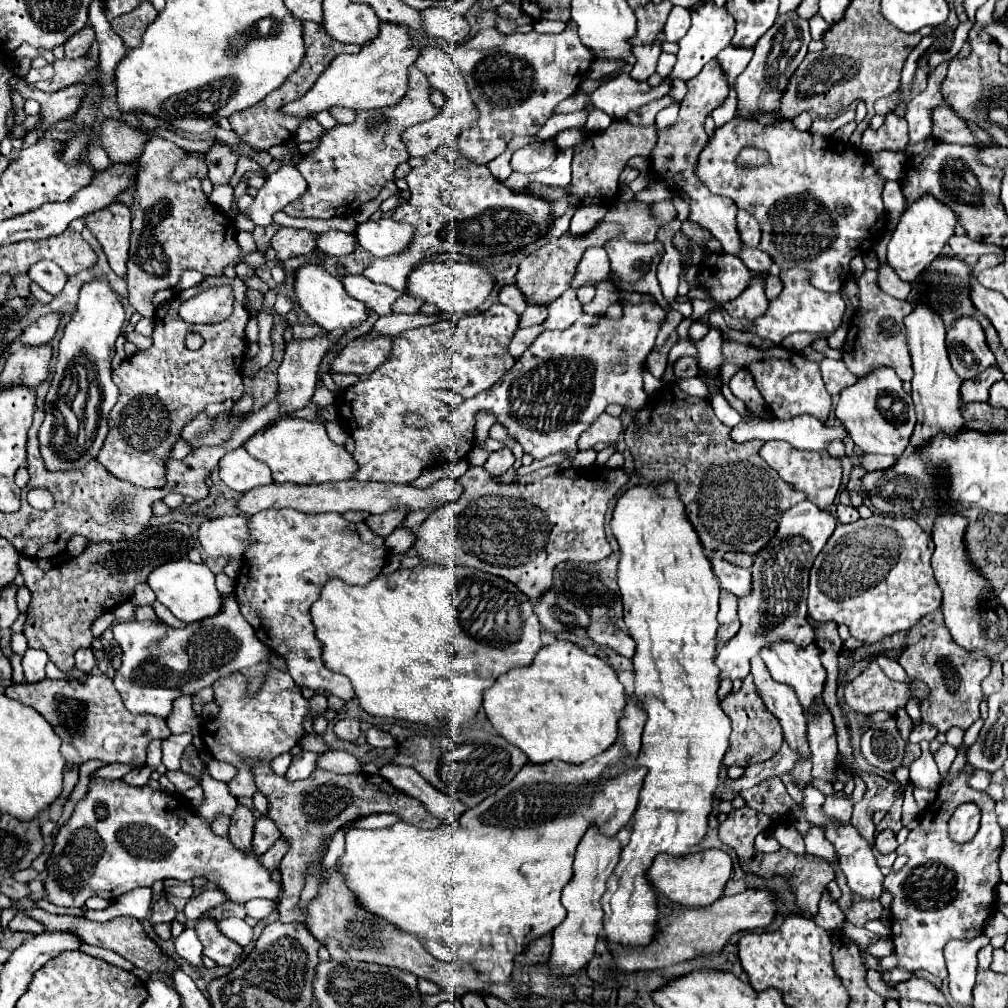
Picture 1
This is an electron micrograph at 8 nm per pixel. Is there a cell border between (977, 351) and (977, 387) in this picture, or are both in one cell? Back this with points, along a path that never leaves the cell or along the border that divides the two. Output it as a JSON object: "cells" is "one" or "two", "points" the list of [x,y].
{"cells":"two","points":[[963,381],[975,378],[978,374],[981,374],[982,372],[984,372],[984,370],[987,370],[988,368],[999,368]]}

